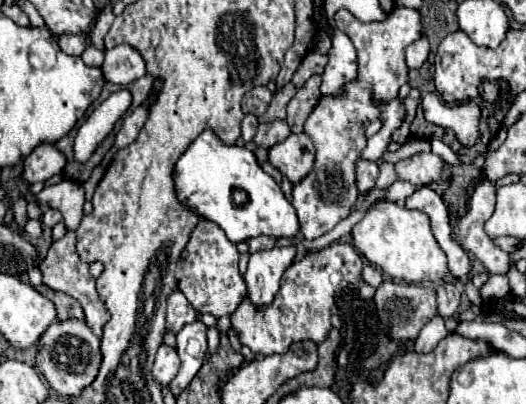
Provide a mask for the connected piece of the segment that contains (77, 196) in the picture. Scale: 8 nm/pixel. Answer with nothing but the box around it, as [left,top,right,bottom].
[38,180,84,230]

